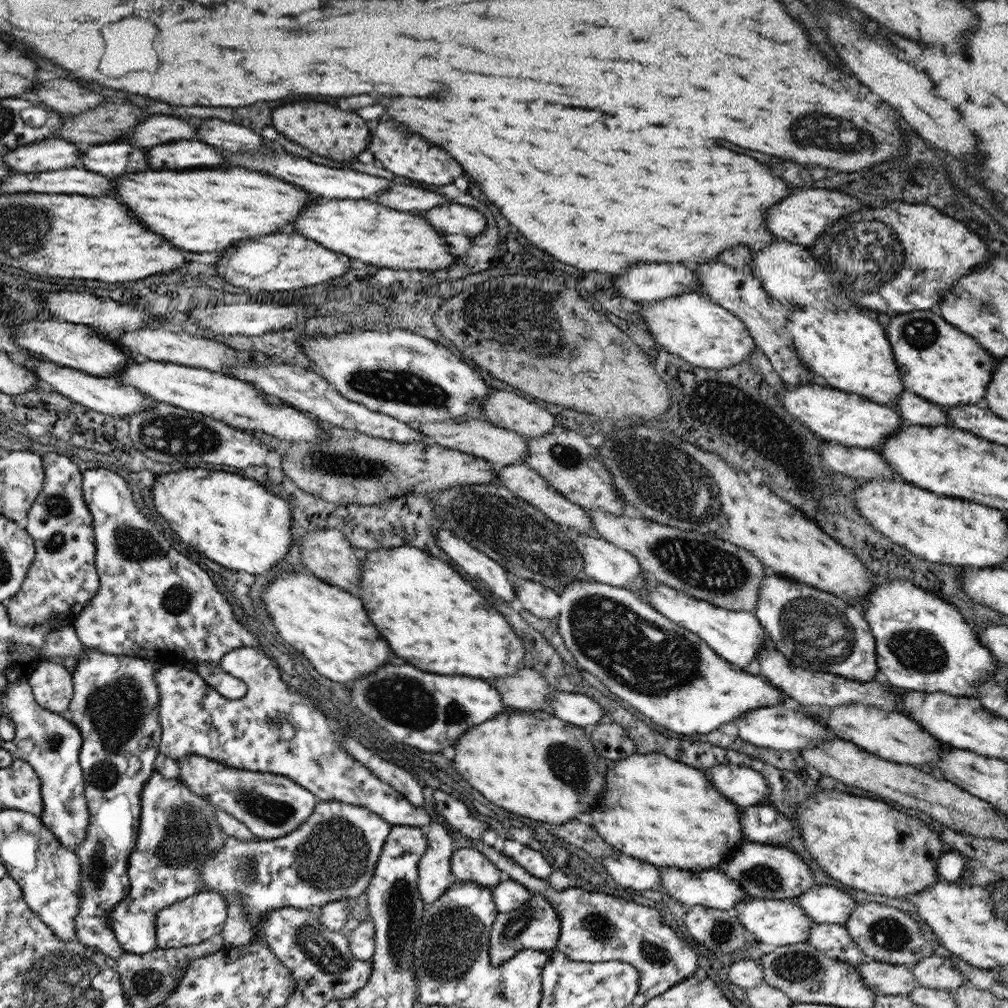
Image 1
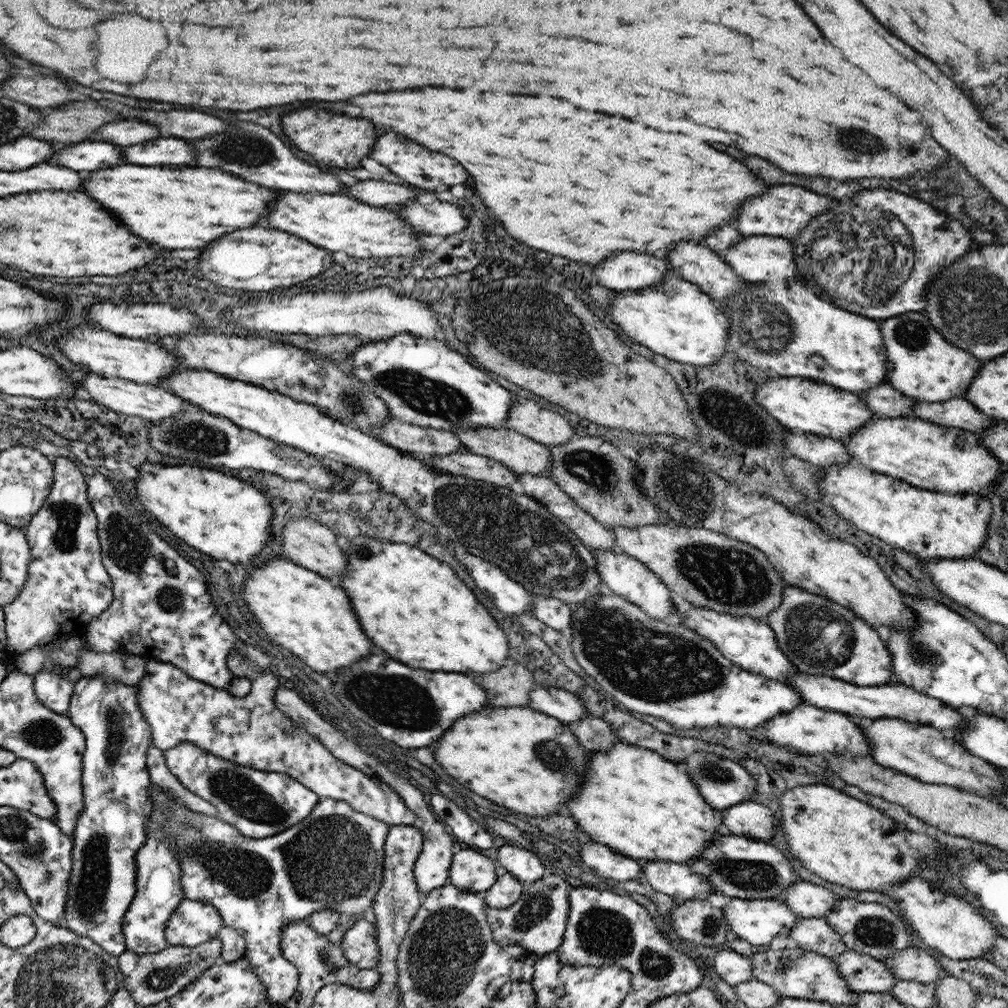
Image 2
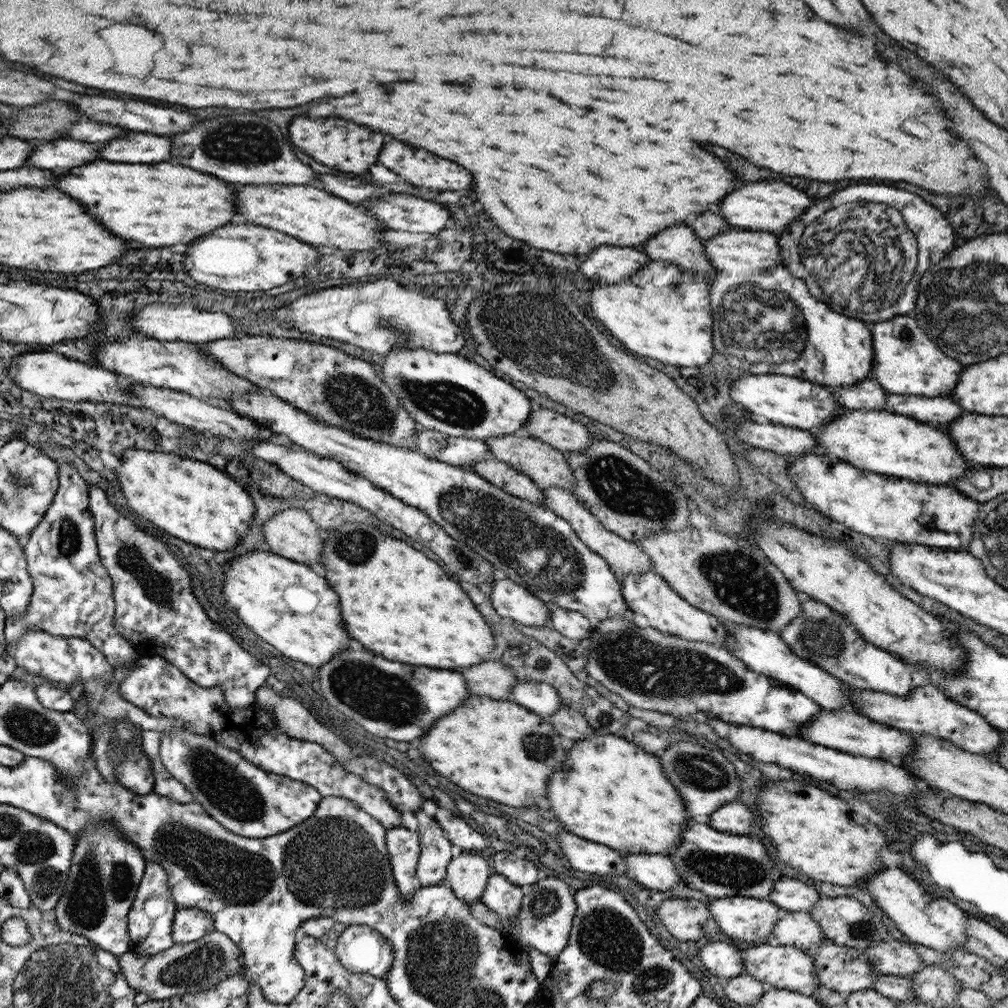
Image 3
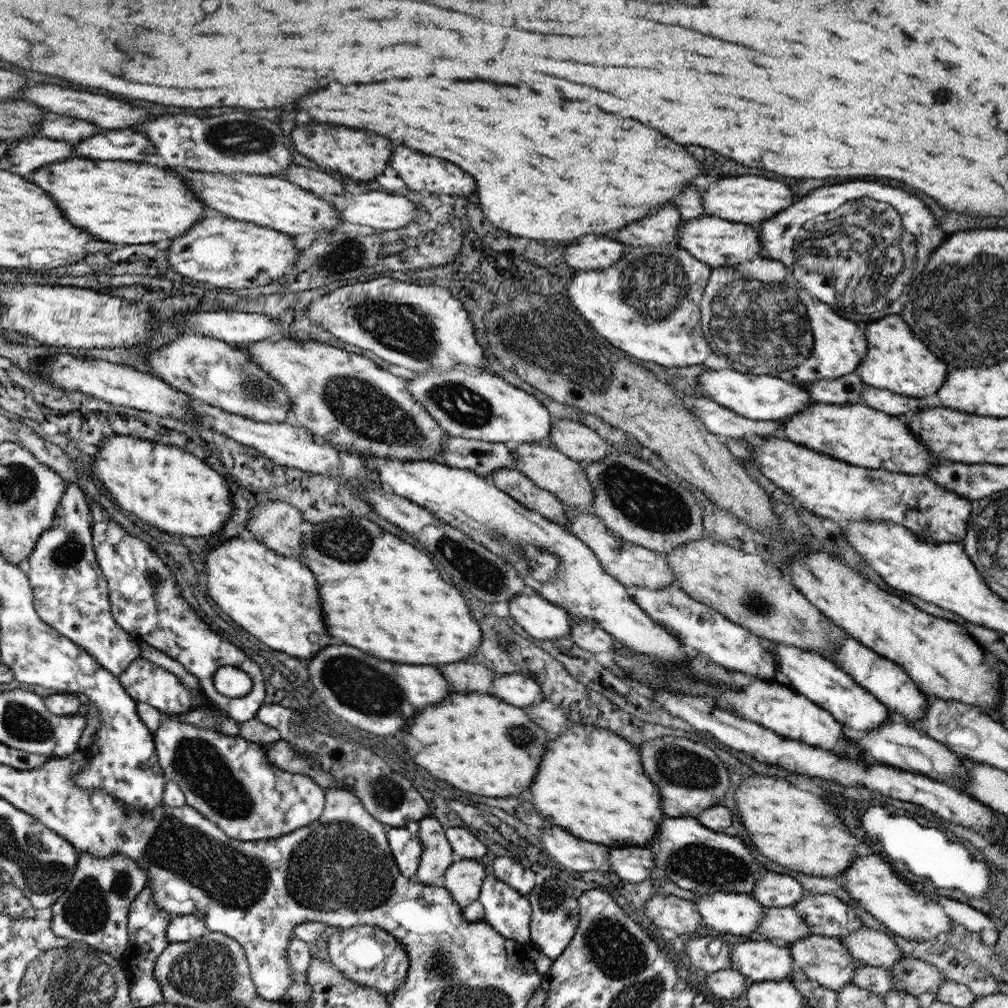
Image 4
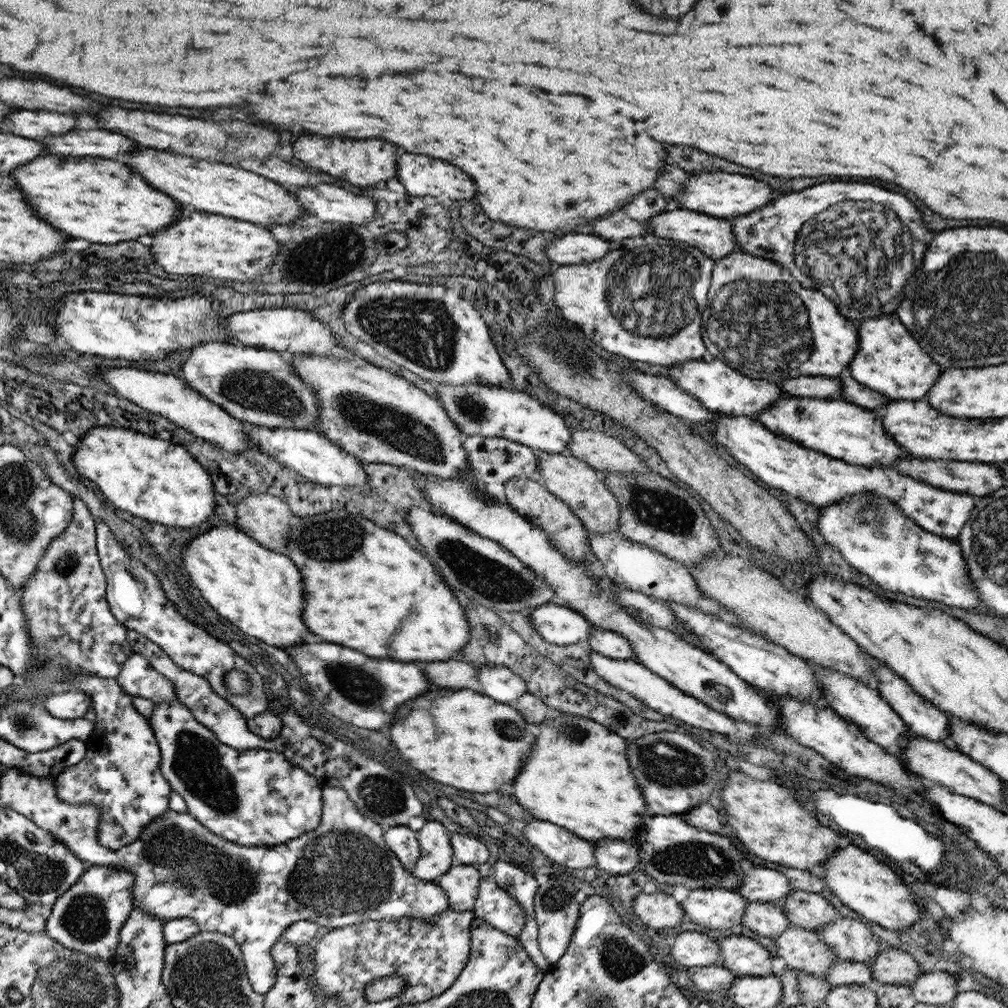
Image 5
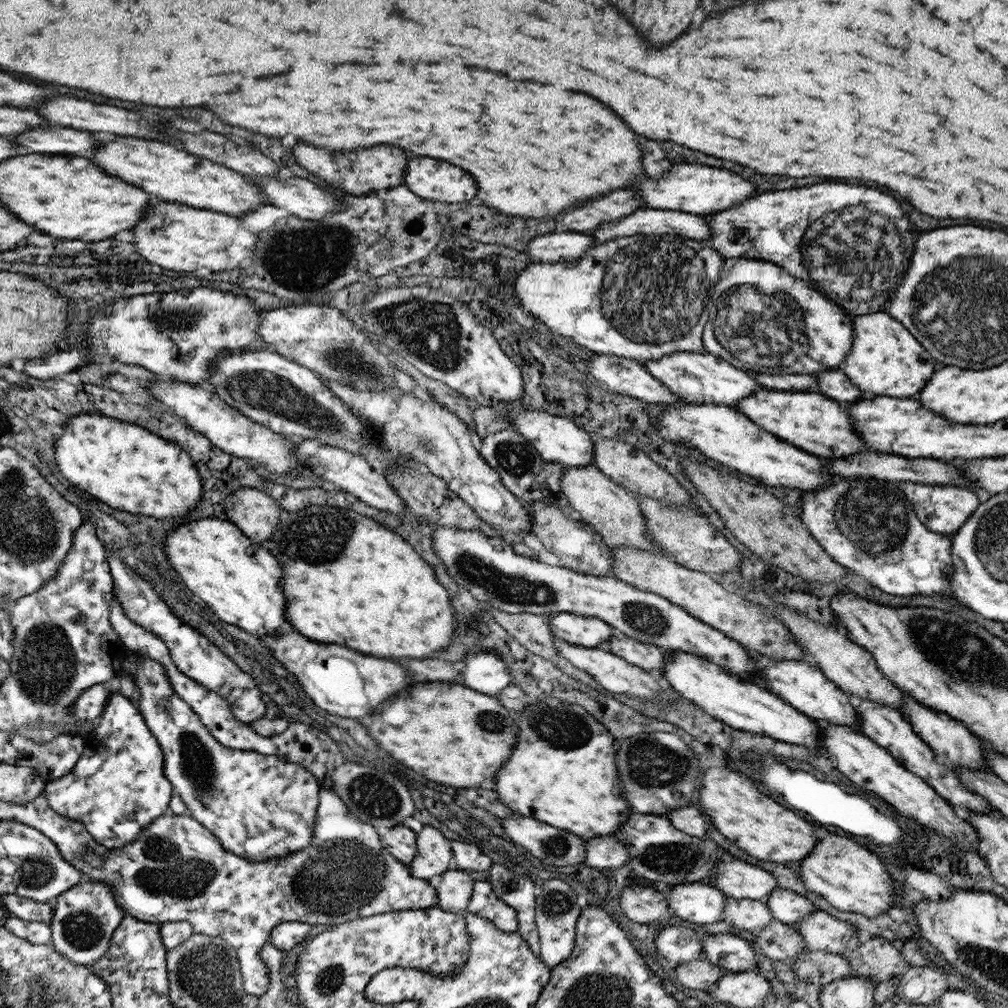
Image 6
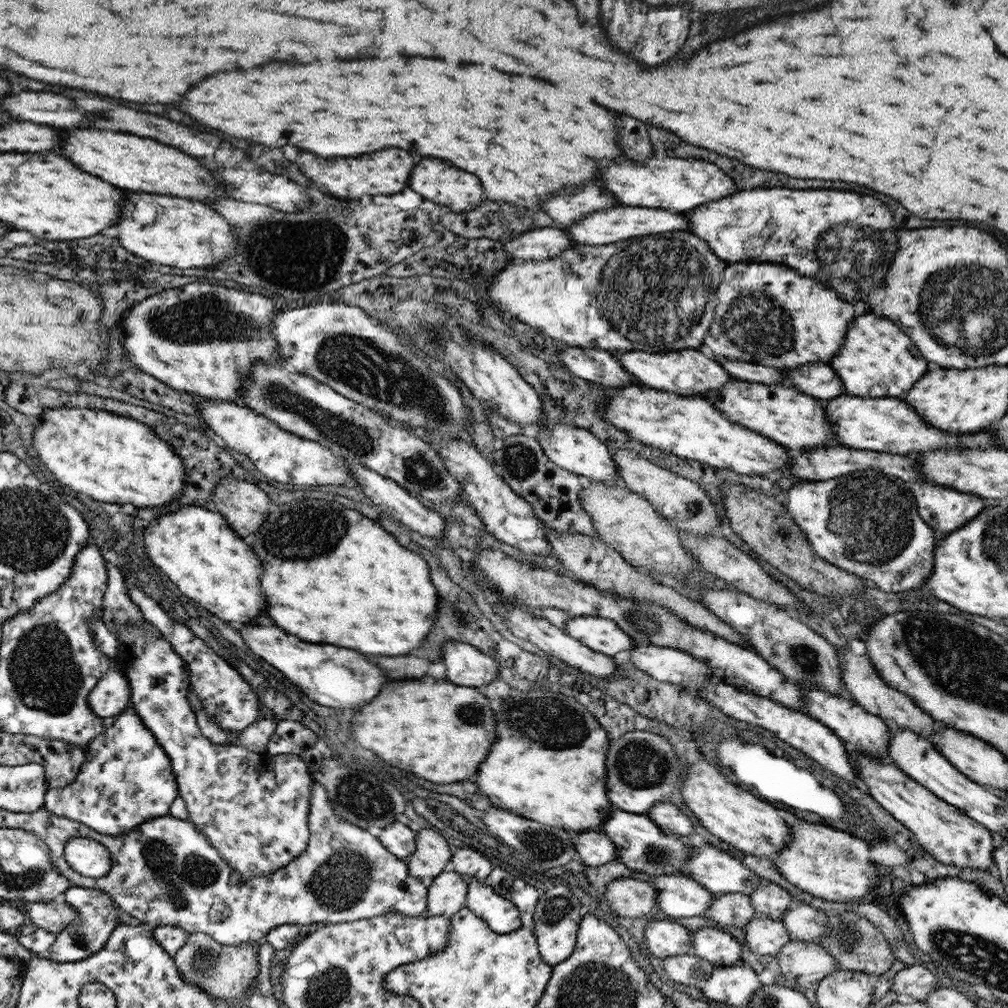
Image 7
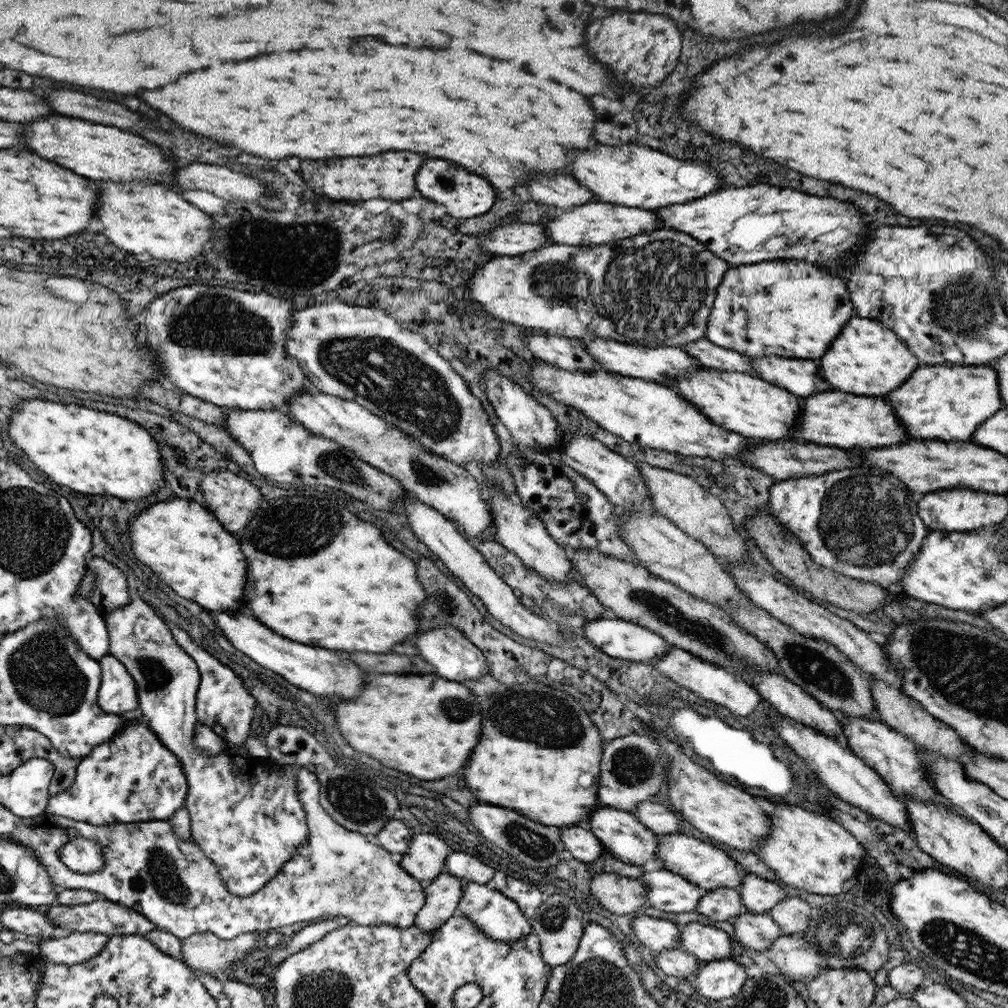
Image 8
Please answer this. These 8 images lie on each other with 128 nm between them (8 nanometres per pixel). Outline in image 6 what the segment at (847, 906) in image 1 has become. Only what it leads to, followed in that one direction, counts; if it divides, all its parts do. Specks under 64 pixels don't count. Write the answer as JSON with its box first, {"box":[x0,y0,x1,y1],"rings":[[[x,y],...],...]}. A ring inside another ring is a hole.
{"box":[707,860,778,901],"rings":[[[740,860],[718,862],[714,876],[707,884],[718,888],[727,898],[767,901],[771,891],[778,886],[775,877],[766,870]]]}

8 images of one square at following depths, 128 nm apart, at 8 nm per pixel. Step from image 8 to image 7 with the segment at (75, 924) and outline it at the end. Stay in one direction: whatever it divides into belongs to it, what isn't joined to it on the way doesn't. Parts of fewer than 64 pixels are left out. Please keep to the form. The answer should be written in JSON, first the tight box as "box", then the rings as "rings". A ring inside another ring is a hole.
{"box":[18,899,79,935],"rings":[[[62,899],[44,903],[31,902],[31,904],[18,906],[25,912],[25,917],[30,923],[53,935],[57,935],[63,928],[67,928],[79,914],[75,909],[65,905]]]}

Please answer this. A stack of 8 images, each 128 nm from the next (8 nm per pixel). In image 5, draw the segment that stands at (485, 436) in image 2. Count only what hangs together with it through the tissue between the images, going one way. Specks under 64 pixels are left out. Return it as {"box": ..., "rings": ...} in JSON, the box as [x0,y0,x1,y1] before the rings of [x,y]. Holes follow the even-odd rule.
{"box":[536,453,619,533],"rings":[[[536,453],[536,466],[539,478],[544,488],[551,494],[560,498],[570,511],[582,522],[587,531],[593,533],[618,533],[619,505],[615,502],[609,489],[605,487],[601,474],[587,466],[582,460],[569,456],[569,454],[543,454]]]}

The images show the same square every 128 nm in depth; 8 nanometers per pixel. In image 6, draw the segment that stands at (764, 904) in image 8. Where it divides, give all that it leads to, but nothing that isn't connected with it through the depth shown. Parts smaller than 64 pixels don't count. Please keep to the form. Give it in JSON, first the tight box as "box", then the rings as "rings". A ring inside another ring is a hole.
{"box":[765,886,817,926],"rings":[[[779,886],[771,891],[765,906],[774,920],[789,926],[795,926],[805,915],[817,910],[813,902],[809,902],[807,898]]]}

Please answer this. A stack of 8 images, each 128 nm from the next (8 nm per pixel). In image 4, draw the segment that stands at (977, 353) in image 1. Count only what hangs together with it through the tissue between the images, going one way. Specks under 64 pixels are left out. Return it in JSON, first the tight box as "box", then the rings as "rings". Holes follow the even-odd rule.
{"box":[855,315,947,398],"rings":[[[887,315],[866,326],[867,328],[864,326],[863,329],[867,356],[863,364],[858,364],[855,370],[861,382],[867,382],[867,386],[873,388],[889,390],[911,398],[921,398],[937,392],[937,388],[943,384],[947,376],[947,368],[927,350],[927,346],[919,338],[913,336],[913,332],[899,316]]]}

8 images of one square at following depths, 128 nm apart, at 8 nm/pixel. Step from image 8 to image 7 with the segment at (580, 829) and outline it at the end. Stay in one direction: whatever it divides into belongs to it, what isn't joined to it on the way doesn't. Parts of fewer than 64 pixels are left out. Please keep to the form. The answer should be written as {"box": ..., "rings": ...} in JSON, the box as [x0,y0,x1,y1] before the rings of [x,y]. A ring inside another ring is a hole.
{"box":[571,832,617,866],"rings":[[[599,832],[571,833],[571,840],[576,859],[583,864],[599,866],[617,858],[613,843]]]}

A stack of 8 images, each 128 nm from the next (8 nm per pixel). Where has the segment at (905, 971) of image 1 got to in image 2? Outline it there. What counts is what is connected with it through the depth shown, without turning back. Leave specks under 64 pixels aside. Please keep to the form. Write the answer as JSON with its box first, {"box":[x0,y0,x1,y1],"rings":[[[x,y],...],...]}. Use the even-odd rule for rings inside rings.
{"box":[833,950,896,992],"rings":[[[847,950],[833,959],[839,976],[846,980],[851,992],[889,992],[896,983],[883,961]]]}

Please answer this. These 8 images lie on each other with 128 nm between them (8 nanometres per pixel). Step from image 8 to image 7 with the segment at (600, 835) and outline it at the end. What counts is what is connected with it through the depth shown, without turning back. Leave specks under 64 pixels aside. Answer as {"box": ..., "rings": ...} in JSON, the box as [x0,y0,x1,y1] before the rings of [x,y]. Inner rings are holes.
{"box":[599,810,694,877],"rings":[[[615,810],[599,830],[599,833],[604,834],[613,843],[616,860],[627,868],[644,872],[650,877],[681,874],[682,864],[688,859],[690,848],[694,848],[689,838],[664,833],[647,815],[629,814],[621,810]]]}

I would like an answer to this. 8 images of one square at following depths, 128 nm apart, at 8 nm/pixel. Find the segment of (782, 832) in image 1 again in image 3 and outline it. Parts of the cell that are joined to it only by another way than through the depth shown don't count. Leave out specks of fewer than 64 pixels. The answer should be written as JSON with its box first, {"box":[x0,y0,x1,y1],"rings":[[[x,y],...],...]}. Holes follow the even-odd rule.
{"box":[707,800,755,835],"rings":[[[735,800],[716,808],[710,815],[711,820],[707,822],[711,828],[717,832],[727,833],[731,835],[749,834],[755,816],[753,812]]]}

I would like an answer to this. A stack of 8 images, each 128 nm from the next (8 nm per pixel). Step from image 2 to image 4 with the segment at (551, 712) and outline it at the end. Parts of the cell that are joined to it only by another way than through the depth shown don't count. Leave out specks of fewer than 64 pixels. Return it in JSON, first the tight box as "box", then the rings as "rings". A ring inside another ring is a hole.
{"box":[488,673,545,709],"rings":[[[517,673],[496,674],[488,694],[521,709],[545,699],[540,684],[534,678]]]}

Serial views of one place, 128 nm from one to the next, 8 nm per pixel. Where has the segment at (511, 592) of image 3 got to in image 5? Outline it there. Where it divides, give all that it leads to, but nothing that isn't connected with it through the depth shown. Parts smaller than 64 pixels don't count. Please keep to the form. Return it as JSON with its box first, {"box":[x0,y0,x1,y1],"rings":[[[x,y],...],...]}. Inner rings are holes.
{"box":[525,603,591,646],"rings":[[[545,603],[525,613],[533,630],[549,644],[567,646],[588,637],[591,624],[569,606]]]}

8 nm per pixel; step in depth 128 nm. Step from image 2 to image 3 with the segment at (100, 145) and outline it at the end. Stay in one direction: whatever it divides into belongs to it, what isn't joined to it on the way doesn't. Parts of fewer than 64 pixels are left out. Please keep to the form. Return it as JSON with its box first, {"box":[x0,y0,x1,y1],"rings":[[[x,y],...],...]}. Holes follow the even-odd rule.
{"box":[29,140,99,170],"rings":[[[53,140],[43,142],[41,146],[35,146],[35,156],[31,156],[29,168],[63,168],[69,170],[73,166],[83,166],[87,162],[99,160],[97,156],[99,146],[77,142],[77,140]]]}

